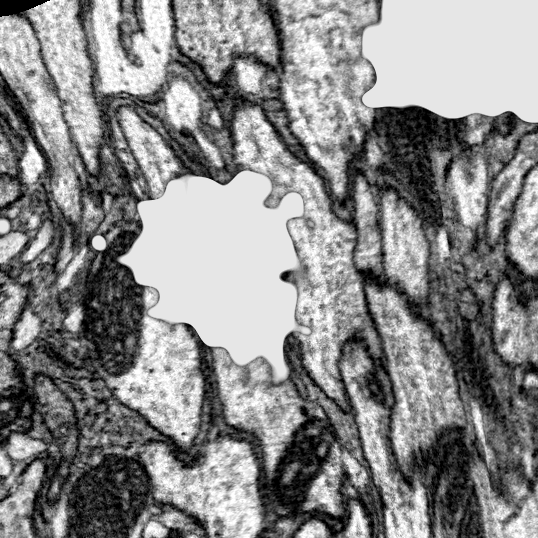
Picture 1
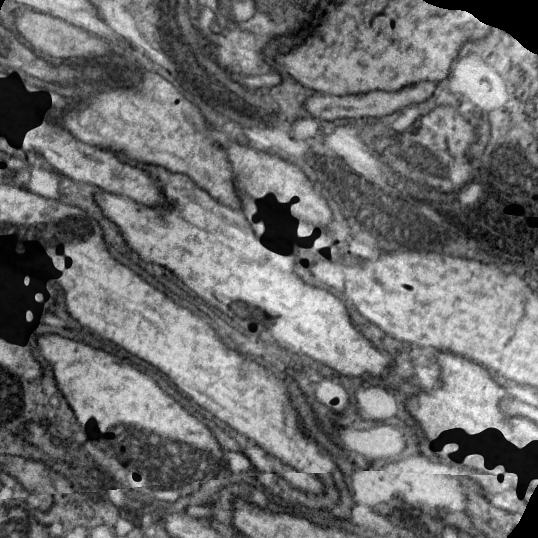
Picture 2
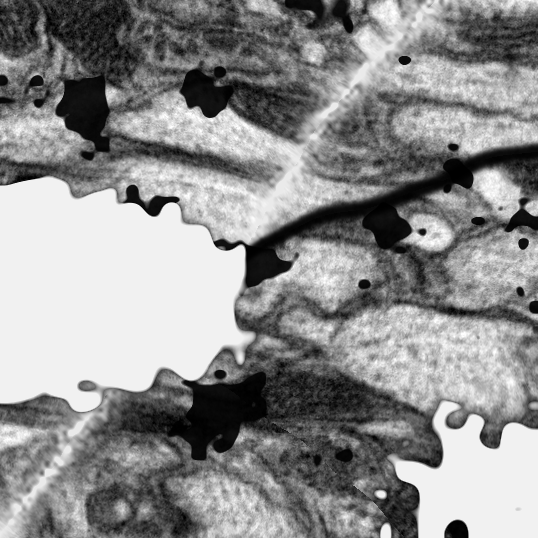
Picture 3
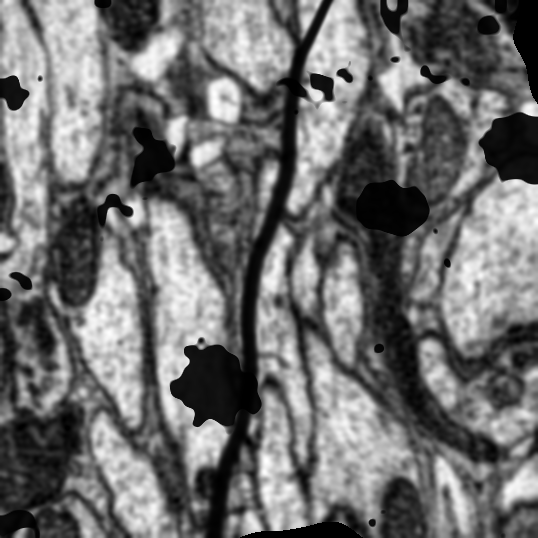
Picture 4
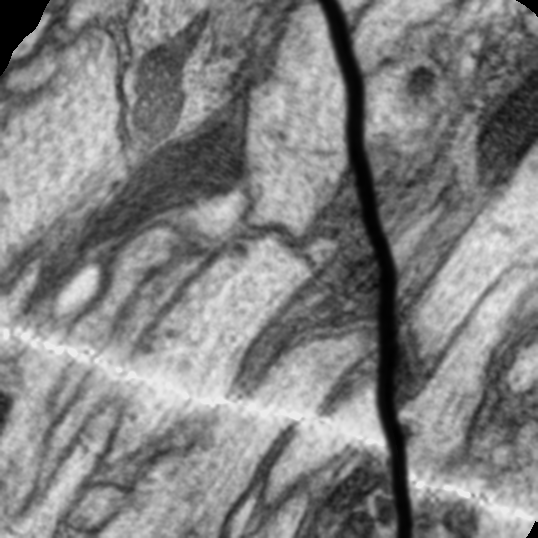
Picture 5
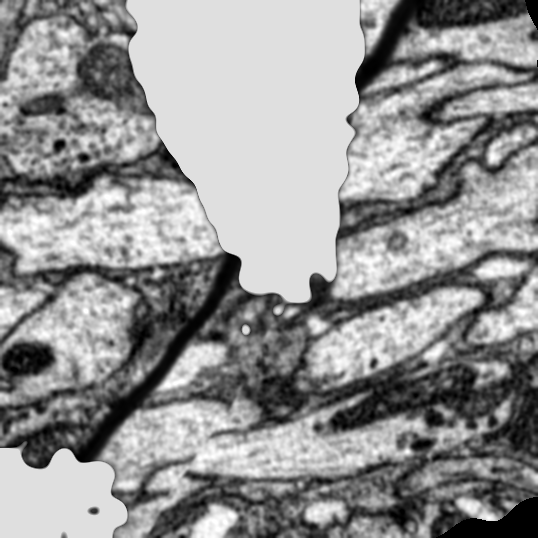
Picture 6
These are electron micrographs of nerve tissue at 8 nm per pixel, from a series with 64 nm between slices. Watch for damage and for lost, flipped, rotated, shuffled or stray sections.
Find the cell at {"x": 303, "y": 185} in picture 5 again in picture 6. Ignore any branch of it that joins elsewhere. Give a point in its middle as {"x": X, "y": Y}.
{"x": 125, "y": 222}

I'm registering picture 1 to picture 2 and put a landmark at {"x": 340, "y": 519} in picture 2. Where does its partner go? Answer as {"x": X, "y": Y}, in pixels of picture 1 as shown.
{"x": 110, "y": 99}

